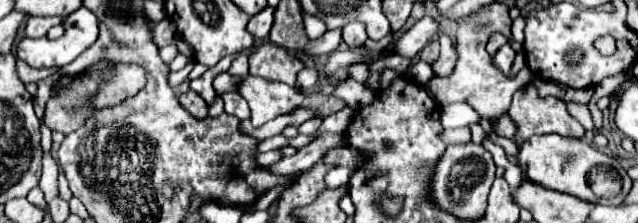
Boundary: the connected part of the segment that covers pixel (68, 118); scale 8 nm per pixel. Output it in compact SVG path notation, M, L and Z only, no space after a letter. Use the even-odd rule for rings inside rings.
M98 63L92 69L88 69L82 79L76 79L76 89L64 89L64 93L60 93L58 97L52 97L46 105L44 111L44 123L50 129L56 129L60 133L72 133L76 131L94 111L88 105L88 97L92 97L92 93L96 93L96 85L100 83L100 75L104 71L108 71L110 63ZM72 109L78 109L76 113L72 113Z

